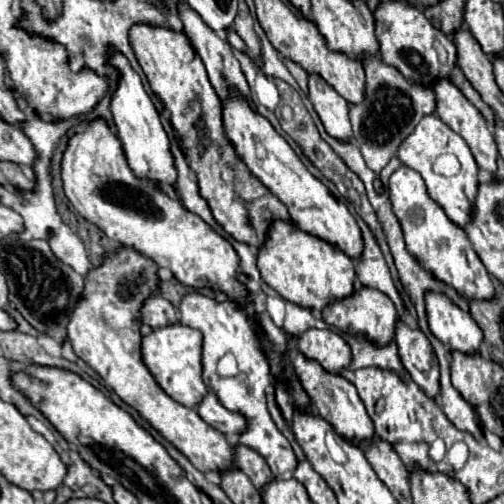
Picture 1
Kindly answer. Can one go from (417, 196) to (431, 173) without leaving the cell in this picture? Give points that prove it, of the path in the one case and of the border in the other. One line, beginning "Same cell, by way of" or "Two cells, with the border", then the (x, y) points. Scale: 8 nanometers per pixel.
Two cells, with the border (403, 165), (420, 173), (422, 180), (426, 183), (430, 198), (442, 206), (452, 222), (463, 227)

